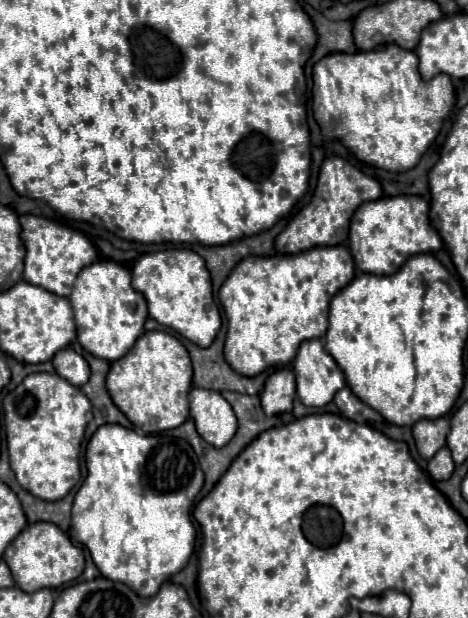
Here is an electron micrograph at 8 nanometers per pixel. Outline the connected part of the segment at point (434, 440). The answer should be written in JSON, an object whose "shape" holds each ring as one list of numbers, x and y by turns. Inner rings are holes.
{"shape":[[446,416,434,420,420,420,412,426,416,450,422,458,432,458,440,448,446,446,446,434,450,428,450,420]]}

